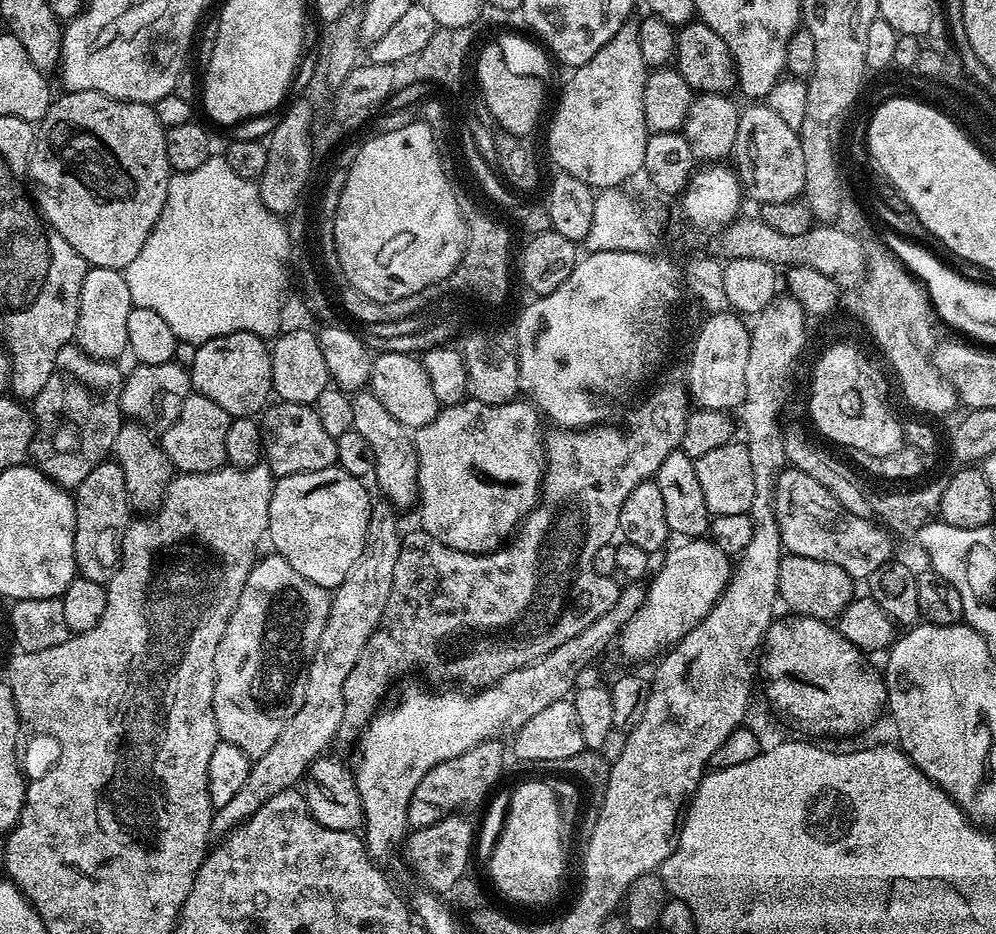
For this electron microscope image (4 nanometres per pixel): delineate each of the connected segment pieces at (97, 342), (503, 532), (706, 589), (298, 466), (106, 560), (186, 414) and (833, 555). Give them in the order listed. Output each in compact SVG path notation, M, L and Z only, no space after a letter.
M89 267L86 278L82 282L75 343L94 358L119 361L119 356L128 352L126 321L130 319L130 310L133 306L130 286L126 286L123 271L114 268Z
M465 398L461 404L455 404L449 408L441 407L440 412L426 426L415 429L412 436L412 445L416 447L418 458L418 486L420 494L418 497L418 509L420 508L419 527L429 532L438 542L442 542L447 548L453 548L456 552L494 552L501 547L517 531L518 525L524 517L536 507L541 495L544 482L544 469L546 461L544 458L544 436L540 432L540 420L542 416L539 411L527 399L517 398L505 404L487 404L478 402L471 398Z
M688 538L677 544L680 544L677 548L669 547L663 553L664 561L661 562L656 577L655 572L651 577L652 585L650 583L647 585L644 605L640 607L638 614L634 614L631 622L620 631L618 645L620 644L621 654L628 660L648 660L656 655L659 657L686 633L694 630L694 626L698 626L708 617L732 576L733 561L725 552L718 550L718 546L710 538Z
M289 400L269 403L258 420L262 438L263 463L268 465L273 477L306 474L314 470L337 467L336 437L322 427L315 407Z
M109 458L94 466L86 478L74 489L76 529L74 530L74 558L77 573L90 582L107 585L120 565L122 538L130 523L130 505L126 494L126 478L122 466Z
M195 394L182 402L182 411L169 428L163 429L162 447L166 458L172 463L177 473L212 472L226 464L226 430L230 430L233 417L218 406L218 402L210 402L210 398Z
M789 467L776 477L776 521L782 534L785 553L802 558L818 558L818 562L834 562L842 566L853 581L864 582L892 556L893 533L884 526L871 524L871 519L856 517L825 486L798 469Z

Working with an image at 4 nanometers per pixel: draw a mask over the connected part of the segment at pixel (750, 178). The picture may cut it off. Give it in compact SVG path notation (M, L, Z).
M767 103L752 104L749 108L746 106L740 108L740 117L738 118L738 134L734 138L734 146L732 147L731 159L734 161L736 175L740 177L740 186L745 197L748 196L752 200L756 200L757 205L773 204L774 202L790 202L797 199L804 191L804 183L806 182L806 158L802 158L802 142L800 141L800 133L797 129L786 126L786 121L779 114L774 114L774 110L768 108Z

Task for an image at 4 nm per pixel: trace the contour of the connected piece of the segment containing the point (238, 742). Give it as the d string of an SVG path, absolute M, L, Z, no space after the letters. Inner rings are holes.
M278 554L271 555L261 555L250 570L250 574L242 586L242 594L238 594L238 602L230 614L230 622L226 622L226 634L222 634L222 642L218 642L218 650L214 658L216 681L214 682L212 709L214 710L216 725L220 731L220 739L223 743L238 746L238 750L242 750L250 758L266 754L266 750L270 750L270 746L274 746L274 742L278 742L278 734L282 734L286 722L290 722L290 718L294 718L294 714L298 714L298 706L302 706L302 698L306 698L308 663L314 658L314 650L318 646L318 638L322 638L322 630L326 626L328 615L330 614L330 606L332 605L329 589L317 584L311 584L309 580L302 578L302 574L298 574L298 570L294 570L294 566L290 566L286 562L286 558L282 558Z

